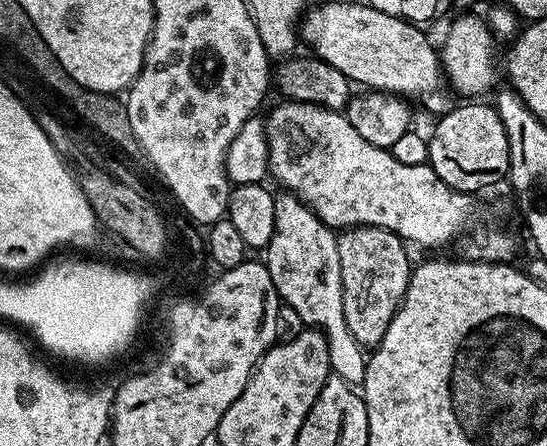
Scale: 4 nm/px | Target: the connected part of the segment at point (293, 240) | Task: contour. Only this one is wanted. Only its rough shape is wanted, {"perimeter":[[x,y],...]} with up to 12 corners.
{"perimeter":[[289,191],[265,264],[280,302],[327,338],[332,374],[362,386],[345,327],[336,230]]}

